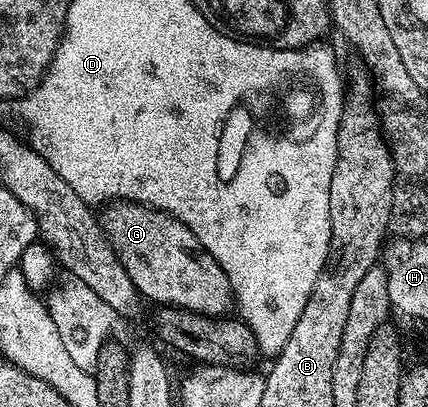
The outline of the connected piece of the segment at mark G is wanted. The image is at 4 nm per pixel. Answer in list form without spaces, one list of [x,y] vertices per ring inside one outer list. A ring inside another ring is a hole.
[[[115,201],[104,206],[105,214],[100,214],[99,220],[119,263],[123,263],[123,271],[131,275],[131,283],[140,291],[142,298],[155,301],[156,306],[185,308],[199,315],[214,318],[224,318],[234,308],[233,288],[219,263],[191,235],[191,231],[179,219],[161,209],[152,209],[139,201]]]

